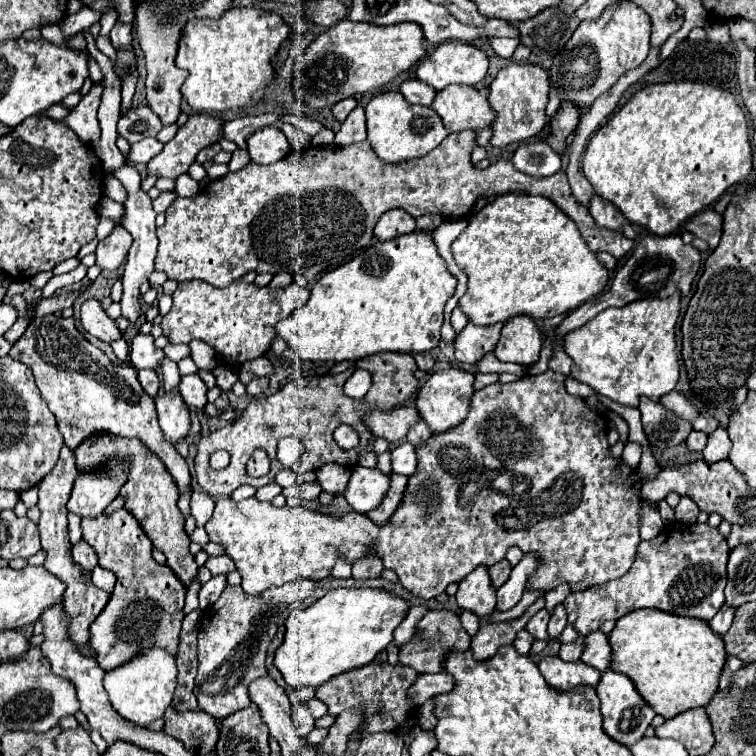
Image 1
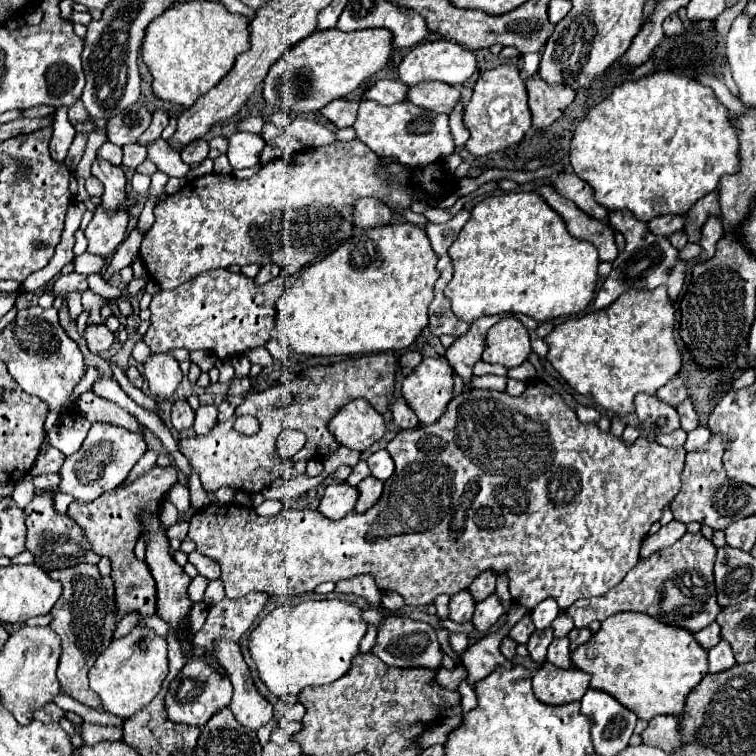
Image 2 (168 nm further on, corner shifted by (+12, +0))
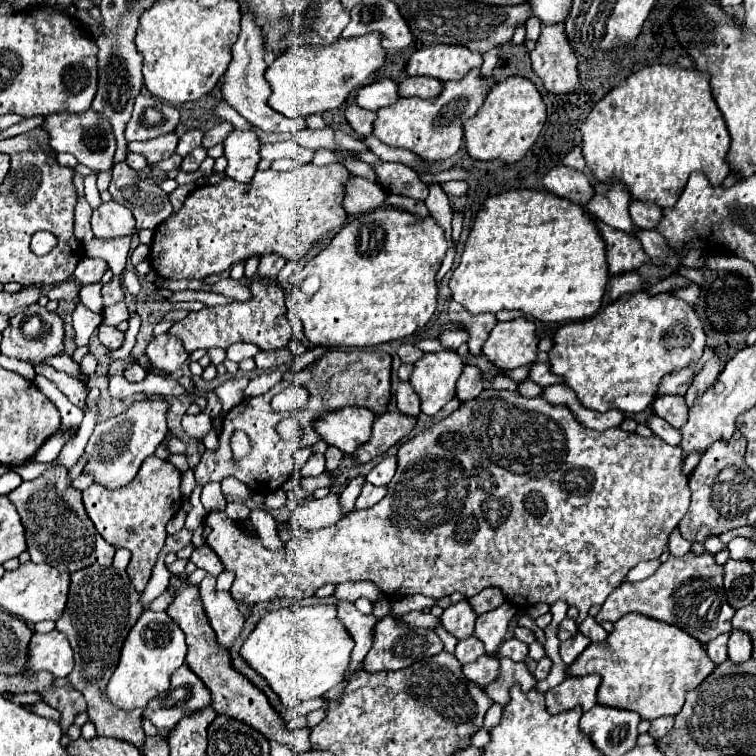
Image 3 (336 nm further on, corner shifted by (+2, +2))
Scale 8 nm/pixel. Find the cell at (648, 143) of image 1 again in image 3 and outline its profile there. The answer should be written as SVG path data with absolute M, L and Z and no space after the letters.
M664 64L646 66L612 88L592 108L580 132L582 154L594 178L604 184L614 184L614 180L620 180L626 190L630 190L634 200L650 202L660 208L672 208L678 202L690 172L702 172L712 186L720 186L730 174L730 166L726 162L726 154L730 150L730 132L716 100L712 98L708 72Z

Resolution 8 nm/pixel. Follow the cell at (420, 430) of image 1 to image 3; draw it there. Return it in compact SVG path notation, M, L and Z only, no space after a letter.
M402 382L398 386L396 402L398 402L398 410L402 414L410 414L412 418L416 418L420 414L420 398L418 398L418 394L414 394L414 388L410 386L410 382Z

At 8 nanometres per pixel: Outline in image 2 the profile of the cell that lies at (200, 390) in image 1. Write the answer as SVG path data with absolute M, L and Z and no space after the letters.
M178 400L172 404L172 428L176 428L178 432L180 430L186 430L194 424L194 410L188 406L186 400Z

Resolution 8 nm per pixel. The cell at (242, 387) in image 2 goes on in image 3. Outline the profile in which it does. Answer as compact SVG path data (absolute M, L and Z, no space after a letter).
M236 376L236 378L230 378L230 380L226 380L224 384L220 384L214 392L218 394L218 398L222 400L222 416L228 412L228 410L232 410L242 398L244 398L244 390L246 390L246 386L248 386L248 378L246 376Z

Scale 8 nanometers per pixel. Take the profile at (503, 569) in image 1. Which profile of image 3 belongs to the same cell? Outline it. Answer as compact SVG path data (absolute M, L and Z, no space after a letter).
M490 586L490 588L478 592L476 596L468 598L468 602L472 604L472 608L474 608L476 614L484 614L484 612L494 610L496 606L502 606L506 602L506 598L504 598L502 592L498 592L498 588Z

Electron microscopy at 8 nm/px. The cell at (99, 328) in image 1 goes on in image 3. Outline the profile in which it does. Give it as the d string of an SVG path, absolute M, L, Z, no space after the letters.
M100 324L100 342L102 342L106 348L116 350L116 348L122 346L122 342L124 342L124 334L122 334L118 328Z

